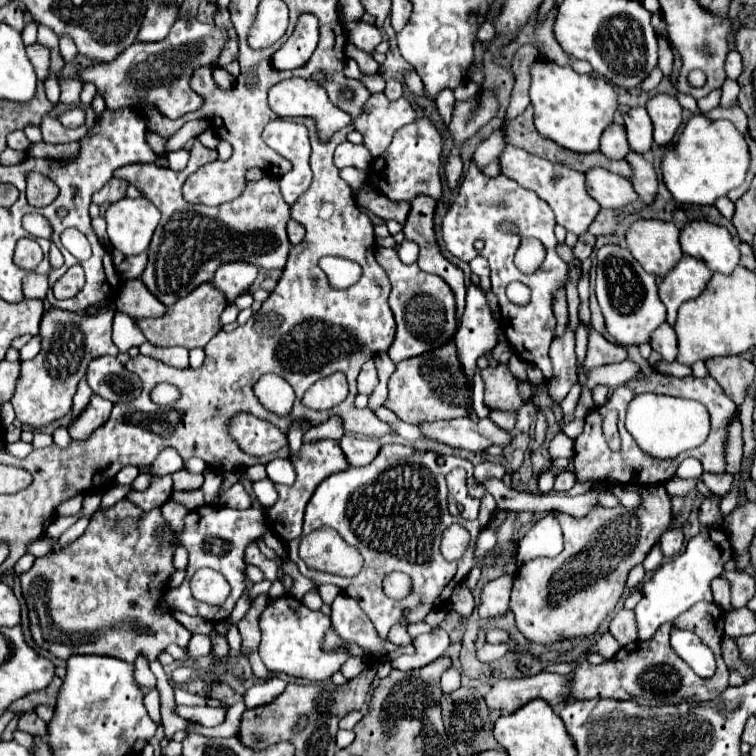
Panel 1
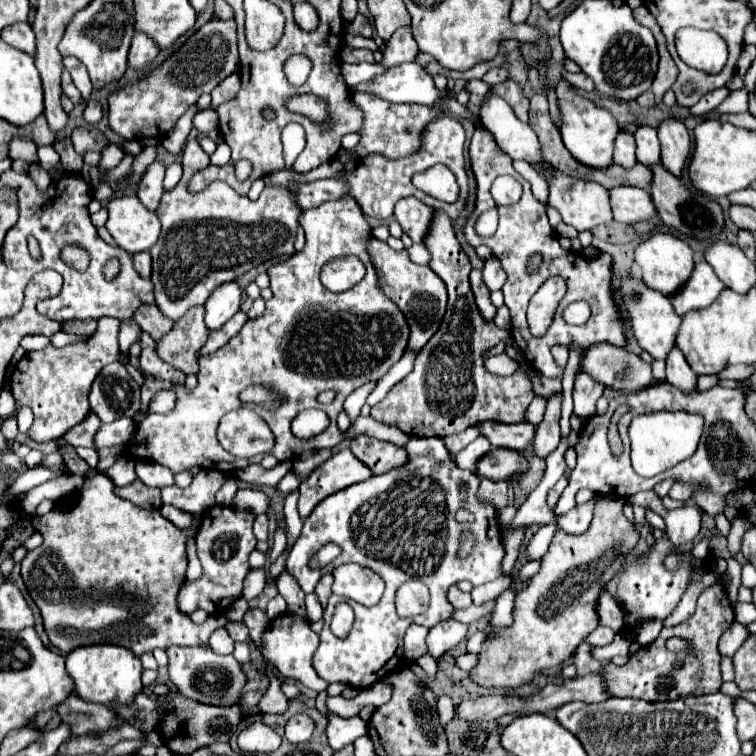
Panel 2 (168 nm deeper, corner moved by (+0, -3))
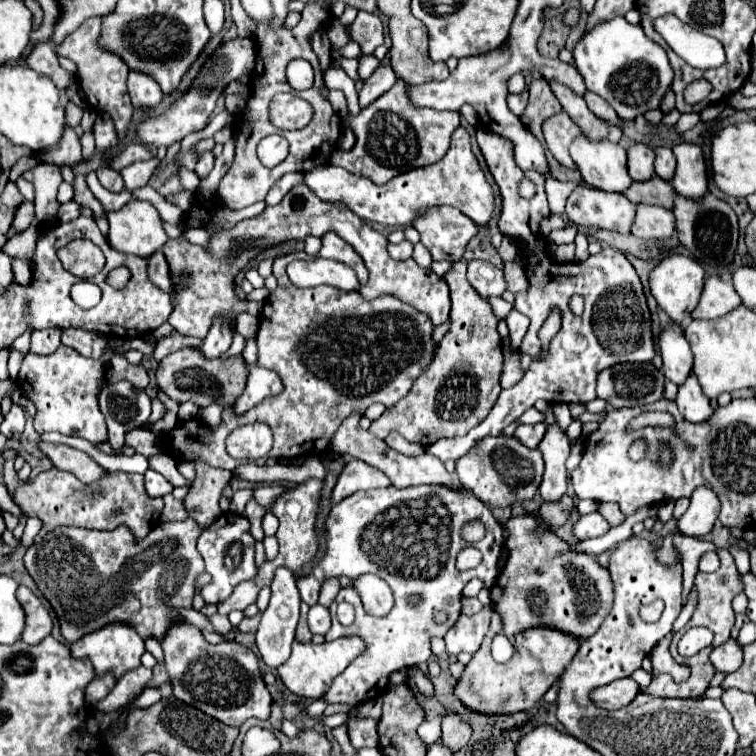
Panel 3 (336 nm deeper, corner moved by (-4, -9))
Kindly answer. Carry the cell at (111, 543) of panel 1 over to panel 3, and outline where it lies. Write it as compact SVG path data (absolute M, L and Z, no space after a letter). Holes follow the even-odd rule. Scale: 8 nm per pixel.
M191 517L157 525L141 541L125 525L113 531L59 527L27 549L25 567L51 603L67 643L75 643L109 623L127 623L143 641L149 637L161 641L169 623L183 619L179 609L193 607L195 577L205 569L195 549L201 531Z

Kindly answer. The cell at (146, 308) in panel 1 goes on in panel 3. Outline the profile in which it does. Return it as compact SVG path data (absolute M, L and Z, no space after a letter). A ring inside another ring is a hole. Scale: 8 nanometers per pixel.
M173 331L171 335L165 335L165 337L161 337L159 341L157 341L157 347L155 347L155 353L153 353L153 357L157 359L157 361L161 361L165 355L169 355L169 353L175 353L175 351L179 351L179 349L183 349L183 347L199 347L201 345L201 341L199 339L189 339L189 337L181 337L181 335L177 335L177 331Z

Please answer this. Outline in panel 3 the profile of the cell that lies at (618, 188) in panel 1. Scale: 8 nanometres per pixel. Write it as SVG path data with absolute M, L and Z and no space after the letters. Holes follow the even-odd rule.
M635 205L637 215L631 227L631 233L641 239L667 239L675 231L675 217L665 207Z

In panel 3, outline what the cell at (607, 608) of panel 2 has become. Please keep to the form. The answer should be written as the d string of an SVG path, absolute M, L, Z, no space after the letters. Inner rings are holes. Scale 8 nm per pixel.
M529 513L513 515L505 523L505 533L507 533L505 545L509 549L509 559L491 587L491 605L493 611L501 613L503 617L505 637L513 639L515 633L525 631L529 627L553 627L577 635L579 639L587 639L595 635L613 605L613 581L609 579L609 571L603 569L599 563L595 563L589 555L573 553L571 547L559 537L555 537L549 529L543 531L543 537L535 537L533 535L535 527L537 521Z

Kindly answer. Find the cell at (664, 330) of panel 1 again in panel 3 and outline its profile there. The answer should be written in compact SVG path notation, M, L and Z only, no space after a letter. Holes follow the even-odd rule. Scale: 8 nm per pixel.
M689 375L689 379L685 379L685 383L679 387L675 401L677 401L677 407L683 413L683 417L693 423L705 421L713 413L709 399L703 395L701 385L697 383L695 375Z

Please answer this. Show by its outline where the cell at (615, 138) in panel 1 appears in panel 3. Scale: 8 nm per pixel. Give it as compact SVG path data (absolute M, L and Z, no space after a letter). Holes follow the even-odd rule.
M635 143L627 149L627 167L629 167L629 175L635 181L645 181L651 179L655 175L653 171L653 159L655 153L649 145L645 143Z

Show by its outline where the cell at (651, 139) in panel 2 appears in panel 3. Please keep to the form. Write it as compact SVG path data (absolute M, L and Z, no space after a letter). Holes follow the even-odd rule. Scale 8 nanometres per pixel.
M655 147L655 175L671 181L675 171L675 155L669 147Z

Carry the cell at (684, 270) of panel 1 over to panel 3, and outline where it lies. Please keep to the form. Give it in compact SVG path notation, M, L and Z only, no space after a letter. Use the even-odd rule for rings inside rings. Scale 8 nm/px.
M711 275L705 279L699 305L697 309L693 309L691 319L717 319L735 309L737 305L741 305L741 299L737 297L733 285L719 279L717 275Z

